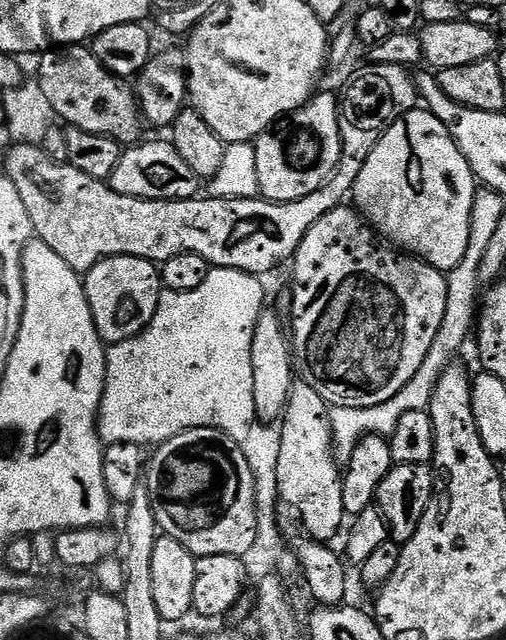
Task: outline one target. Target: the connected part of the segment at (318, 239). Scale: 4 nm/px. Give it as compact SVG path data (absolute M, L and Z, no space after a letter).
M340 207L329 211L329 215L321 215L313 227L301 239L293 258L291 269L291 311L289 314L289 342L293 350L293 360L297 366L297 373L306 381L321 399L325 399L331 407L377 407L377 403L385 403L417 375L417 367L425 363L425 355L429 355L429 347L433 347L433 339L437 339L437 330L441 327L441 319L445 319L445 299L447 298L447 278L431 265L426 265L417 257L410 256L390 244L384 243L379 234L363 220L354 208Z

